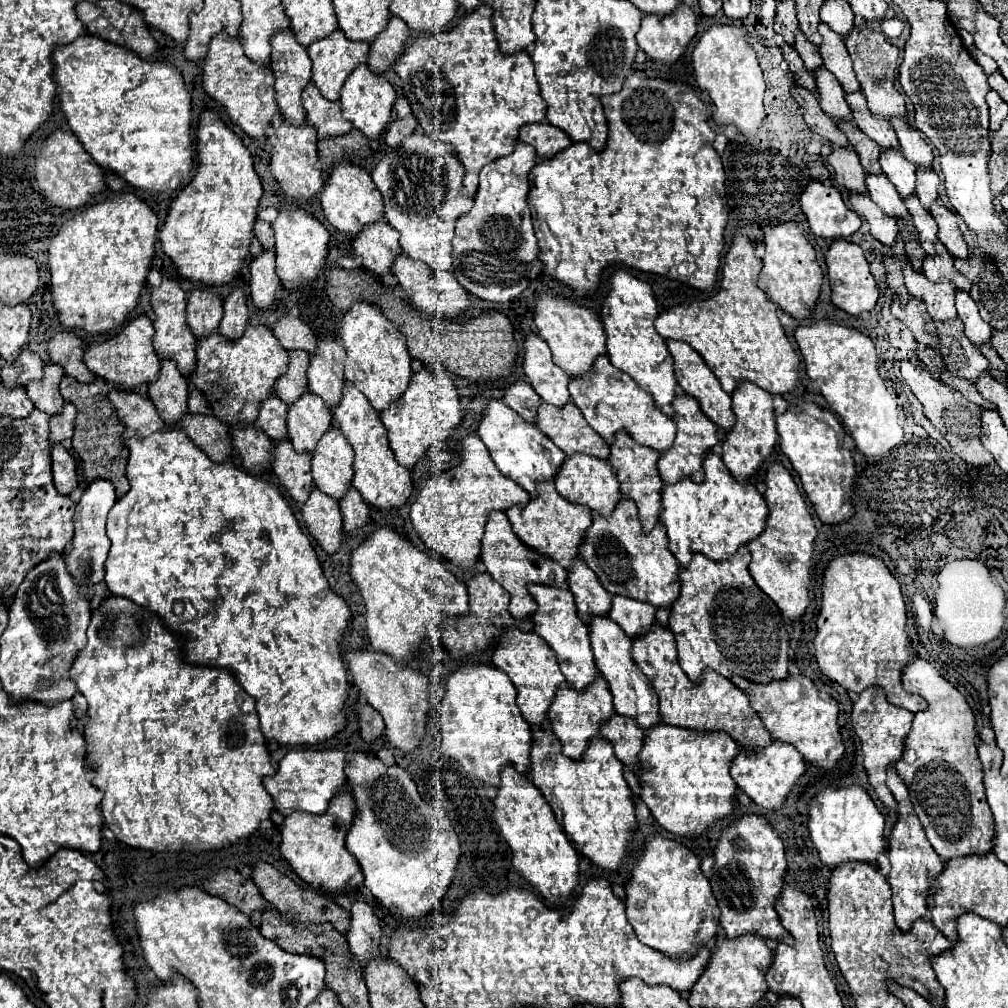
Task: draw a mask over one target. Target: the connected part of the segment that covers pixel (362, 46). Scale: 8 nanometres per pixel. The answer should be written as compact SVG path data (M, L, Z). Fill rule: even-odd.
M342 29L314 41L308 47L308 55L314 63L312 81L320 93L330 101L338 101L346 75L350 75L358 63L366 61L368 51L370 45L366 41L350 41Z

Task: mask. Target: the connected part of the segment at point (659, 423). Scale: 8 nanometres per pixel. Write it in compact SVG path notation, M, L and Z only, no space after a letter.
M598 355L590 371L570 377L568 389L570 389L572 401L580 407L588 425L598 435L602 435L606 443L612 443L612 437L618 429L628 429L634 441L648 445L656 451L666 451L670 443L674 441L674 435L676 435L674 421L666 417L662 411L658 411L654 399L650 399L650 395L642 391L626 373L612 367L608 355Z

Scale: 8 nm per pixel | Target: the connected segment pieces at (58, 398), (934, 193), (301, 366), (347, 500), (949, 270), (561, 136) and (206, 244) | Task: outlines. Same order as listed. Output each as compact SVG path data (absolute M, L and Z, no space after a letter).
M48 361L44 363L44 377L38 381L30 381L26 385L28 397L34 401L38 409L42 409L48 415L56 415L62 409L62 395L58 391L58 383L64 375L64 369L58 367L58 363Z
M918 169L918 199L924 209L930 209L932 203L938 201L938 185L940 179L934 173L934 169Z
M290 351L288 353L290 357L290 363L288 363L288 369L284 375L280 375L276 379L276 385L274 385L274 393L284 401L284 403L294 403L294 399L298 399L298 395L302 391L306 391L308 387L308 379L306 379L306 369L308 369L308 359L310 359L310 353L308 351Z
M348 487L346 495L340 499L340 513L344 519L344 531L354 531L368 521L370 507L364 503L362 495L358 495L354 487Z
M942 243L936 247L934 257L924 259L924 275L928 281L964 281L964 277L956 271L952 255L942 247Z
M548 121L522 125L520 139L530 143L536 149L538 157L542 157L542 159L554 157L558 151L566 149L572 143L572 139L560 127L554 127Z
M206 111L200 115L198 131L196 131L196 151L198 165L194 169L192 181L180 189L180 193L172 199L166 221L160 229L162 251L174 261L178 273L186 279L200 281L204 285L220 285L232 281L244 265L244 259L250 257L250 241L254 237L254 221L256 207L262 197L262 185L254 171L254 161L244 141L218 117L216 111Z

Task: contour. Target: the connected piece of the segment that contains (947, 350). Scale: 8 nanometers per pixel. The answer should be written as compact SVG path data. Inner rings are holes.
M954 319L954 323L938 323L938 335L944 365L952 375L976 383L980 375L990 371L988 359L968 343L960 319Z

